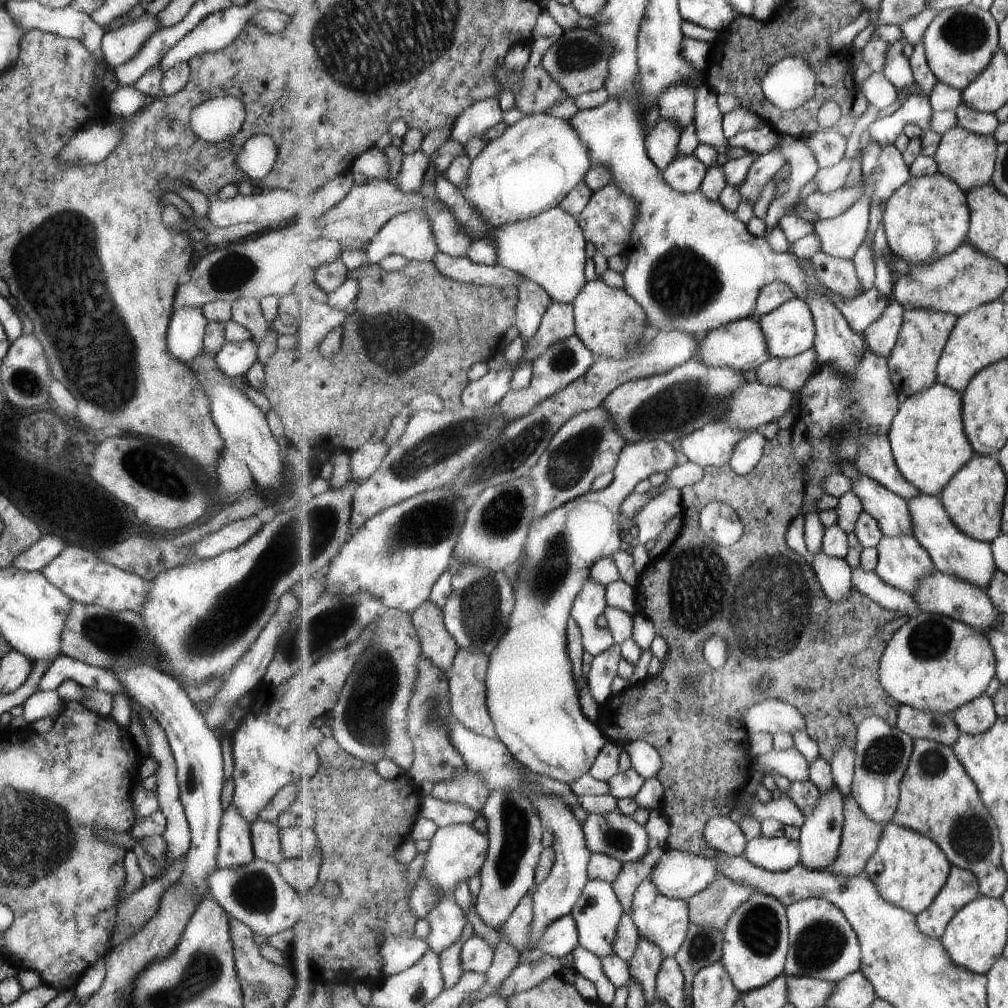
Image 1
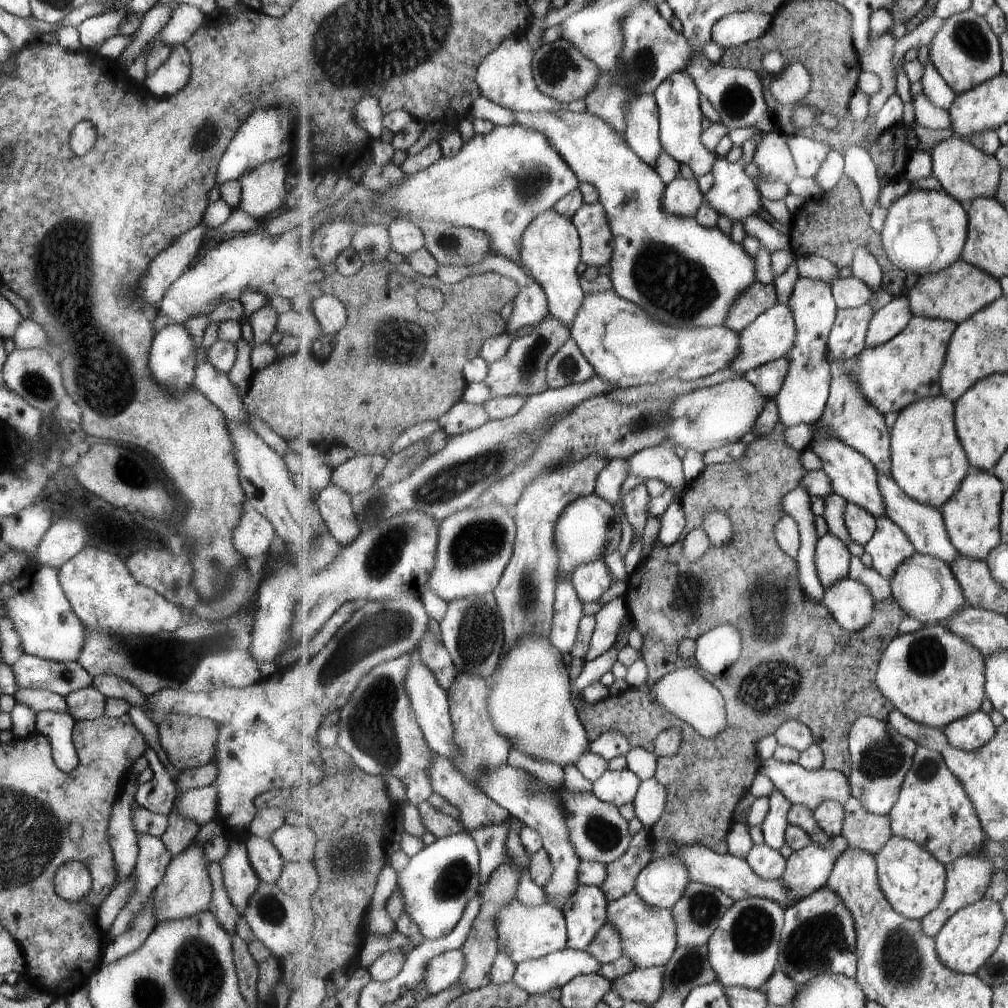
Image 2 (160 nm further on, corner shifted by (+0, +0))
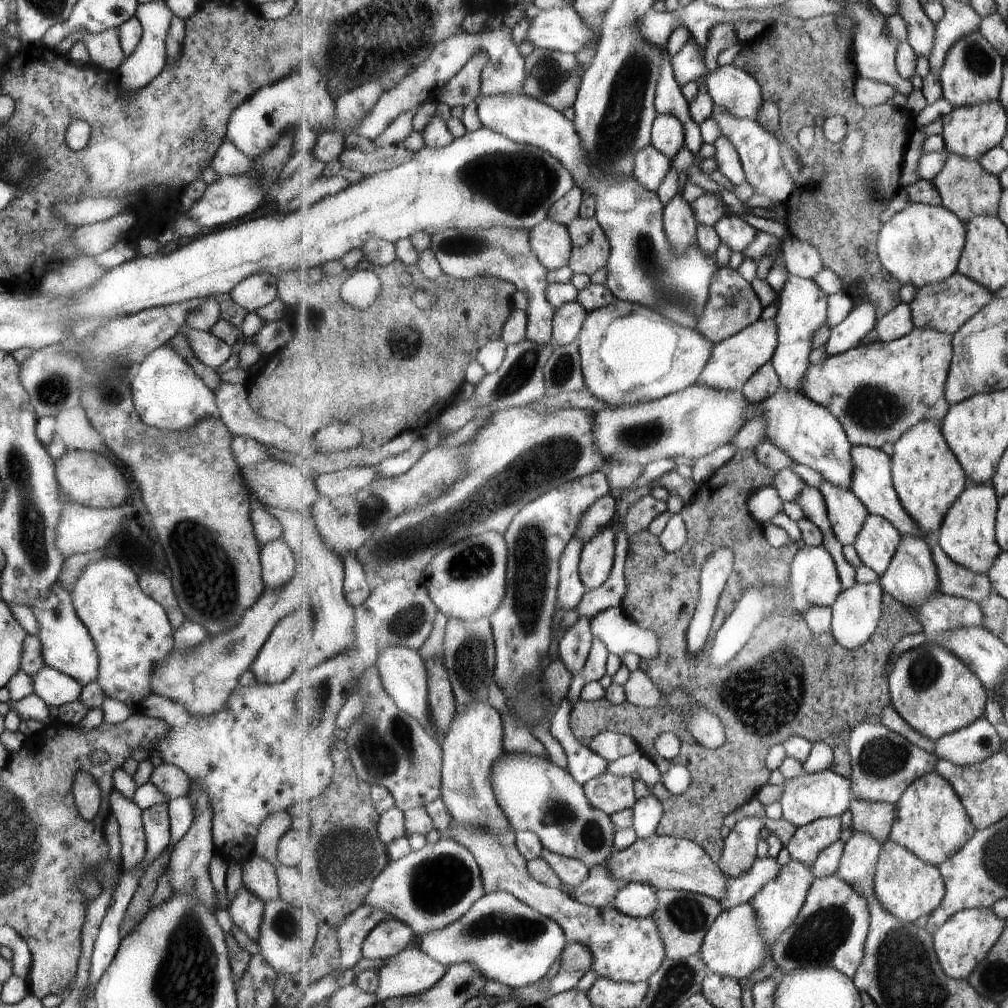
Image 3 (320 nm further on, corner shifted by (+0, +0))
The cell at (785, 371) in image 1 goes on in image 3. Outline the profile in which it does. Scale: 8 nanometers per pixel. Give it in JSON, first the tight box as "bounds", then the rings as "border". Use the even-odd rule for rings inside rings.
{"bounds":[742,362,780,405],"border":[[[769,362],[749,378],[749,382],[743,386],[742,392],[753,405],[765,402],[773,394],[777,394],[780,388],[779,374],[777,374],[777,370],[772,366],[772,363]]]}

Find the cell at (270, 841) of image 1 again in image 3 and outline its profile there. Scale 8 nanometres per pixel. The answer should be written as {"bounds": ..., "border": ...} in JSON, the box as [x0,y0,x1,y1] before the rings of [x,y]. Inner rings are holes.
{"bounds":[241,854,278,902],"border":[[[259,854],[242,862],[241,879],[245,888],[264,902],[278,900],[277,867],[271,866]]]}

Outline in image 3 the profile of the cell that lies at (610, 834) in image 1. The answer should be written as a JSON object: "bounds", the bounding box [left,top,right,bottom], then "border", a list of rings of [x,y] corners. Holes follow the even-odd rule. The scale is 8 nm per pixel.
{"bounds":[492,753,618,869],"border":[[[505,753],[505,756],[501,756],[501,760],[497,760],[496,768],[493,768],[492,782],[497,802],[503,808],[507,821],[513,824],[513,828],[517,831],[531,830],[537,834],[545,849],[581,860],[591,869],[608,863],[613,852],[617,852],[615,834],[617,834],[618,827],[613,822],[613,818],[607,812],[593,806],[585,793],[584,786],[575,780],[567,770],[553,764],[550,759],[545,760],[545,758],[533,756],[533,754]]]}

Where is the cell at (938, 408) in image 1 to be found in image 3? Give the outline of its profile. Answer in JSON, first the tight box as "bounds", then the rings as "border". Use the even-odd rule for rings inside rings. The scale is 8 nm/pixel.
{"bounds":[890,420,970,535],"border":[[[921,420],[895,442],[890,456],[894,488],[902,506],[919,522],[924,532],[936,535],[949,510],[970,484],[963,466],[945,440],[941,425],[939,420]]]}

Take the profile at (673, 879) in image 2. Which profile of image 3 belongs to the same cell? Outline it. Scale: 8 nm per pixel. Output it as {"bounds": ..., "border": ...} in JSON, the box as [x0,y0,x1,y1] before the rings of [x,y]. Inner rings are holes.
{"bounds":[610,882,659,918],"border":[[[631,882],[622,887],[610,906],[632,918],[648,918],[657,912],[659,890],[645,882]]]}

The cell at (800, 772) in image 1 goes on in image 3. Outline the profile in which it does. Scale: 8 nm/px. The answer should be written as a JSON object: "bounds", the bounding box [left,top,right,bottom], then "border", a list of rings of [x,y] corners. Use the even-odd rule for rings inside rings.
{"bounds":[773,769,855,828],"border":[[[831,769],[818,774],[804,773],[795,778],[785,778],[783,774],[773,772],[773,786],[783,788],[783,797],[780,804],[784,811],[784,818],[797,828],[825,818],[843,817],[850,811],[851,802],[855,799],[851,790],[851,781]]]}

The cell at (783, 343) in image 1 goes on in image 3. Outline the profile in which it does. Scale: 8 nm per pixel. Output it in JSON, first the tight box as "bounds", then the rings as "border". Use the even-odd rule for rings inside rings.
{"bounds":[696,320,779,390],"border":[[[759,320],[736,336],[713,346],[713,355],[696,384],[711,390],[741,390],[763,366],[773,360],[779,344],[779,330],[775,320]]]}

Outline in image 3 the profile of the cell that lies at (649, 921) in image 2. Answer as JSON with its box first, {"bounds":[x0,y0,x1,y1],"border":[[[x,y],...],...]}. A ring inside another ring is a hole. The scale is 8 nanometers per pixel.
{"bounds":[445,824,668,982],"border":[[[509,824],[509,830],[503,834],[485,832],[481,828],[479,830],[475,830],[475,828],[451,828],[445,835],[461,842],[475,854],[487,894],[498,891],[509,892],[513,896],[517,896],[519,900],[523,900],[525,904],[529,904],[537,912],[555,920],[564,929],[568,943],[585,944],[591,950],[591,954],[593,954],[592,970],[595,970],[601,978],[615,980],[615,982],[646,982],[657,973],[657,970],[664,964],[664,960],[668,958],[667,946],[664,944],[661,928],[652,917],[632,918],[627,914],[621,914],[613,906],[605,906],[605,908],[586,906],[572,896],[567,896],[561,889],[547,887],[534,880],[529,874],[528,861],[517,848],[517,830],[513,828],[513,824]]]}

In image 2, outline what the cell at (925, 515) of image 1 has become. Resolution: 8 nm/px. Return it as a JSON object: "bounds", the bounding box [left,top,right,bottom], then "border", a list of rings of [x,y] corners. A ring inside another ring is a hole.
{"bounds":[878,471,963,564],"border":[[[880,471],[878,472],[878,488],[883,496],[886,516],[904,530],[905,535],[919,553],[936,557],[947,564],[963,557],[962,553],[953,547],[952,541],[949,539],[941,510],[929,505],[921,505],[913,497],[909,497],[891,475]]]}

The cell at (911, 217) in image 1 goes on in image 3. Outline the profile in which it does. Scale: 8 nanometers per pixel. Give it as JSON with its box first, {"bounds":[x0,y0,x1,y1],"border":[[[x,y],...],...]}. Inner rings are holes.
{"bounds":[878,203,968,289],"border":[[[909,203],[901,212],[896,213],[889,222],[882,226],[881,234],[878,237],[878,252],[881,256],[881,263],[899,280],[903,285],[913,284],[917,289],[931,284],[939,284],[948,280],[958,272],[961,256],[966,246],[968,235],[967,224],[961,220],[955,212],[949,208],[932,206],[931,204]]]}

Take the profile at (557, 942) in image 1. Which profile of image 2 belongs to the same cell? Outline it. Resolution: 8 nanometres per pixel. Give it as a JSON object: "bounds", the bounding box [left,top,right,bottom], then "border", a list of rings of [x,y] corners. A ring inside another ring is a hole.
{"bounds":[494,896,567,965],"border":[[[517,896],[512,903],[496,912],[494,925],[498,934],[498,952],[506,951],[516,965],[567,949],[567,922],[564,912],[553,904],[528,907]]]}

